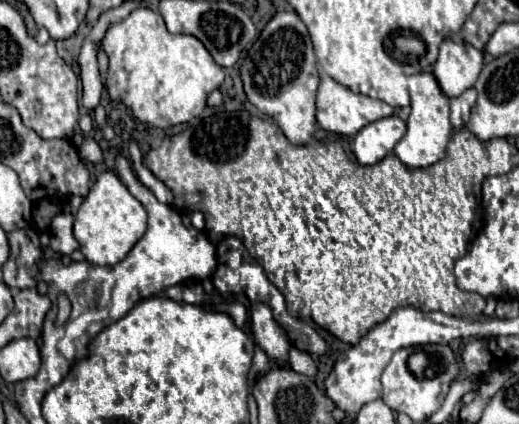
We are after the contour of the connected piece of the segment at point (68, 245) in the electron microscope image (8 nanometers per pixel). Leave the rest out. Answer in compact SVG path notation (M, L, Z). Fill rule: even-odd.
M60 212L52 218L50 224L50 248L58 254L72 254L74 250L78 250L78 242L72 234L72 224L74 224L74 216L68 212Z

